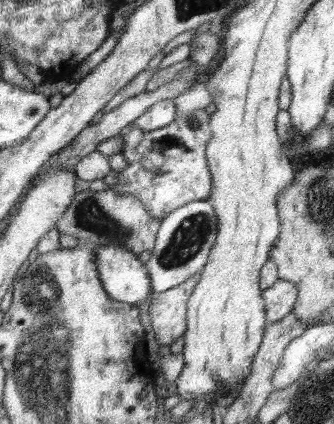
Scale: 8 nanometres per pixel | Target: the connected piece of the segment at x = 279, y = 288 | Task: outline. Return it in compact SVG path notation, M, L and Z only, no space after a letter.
M279 278L272 287L261 292L265 299L265 312L268 314L268 323L275 323L289 315L298 298L297 284Z

